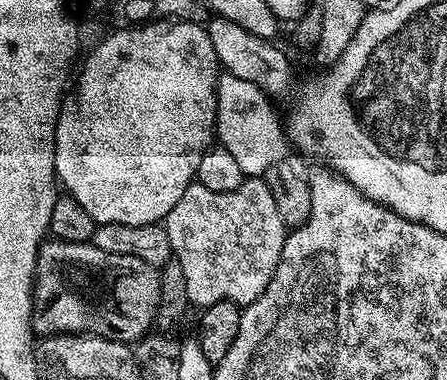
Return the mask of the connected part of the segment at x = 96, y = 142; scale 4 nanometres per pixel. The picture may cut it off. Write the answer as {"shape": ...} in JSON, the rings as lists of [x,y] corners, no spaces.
{"shape":[[[166,19],[166,20],[163,20],[163,21],[150,21],[150,22],[148,22],[148,23],[137,23],[137,24],[134,24],[134,25],[133,25],[133,26],[132,26],[132,27],[125,27],[125,28],[129,28],[129,29],[117,29],[117,30],[115,30],[115,31],[114,31],[114,33],[109,33],[109,34],[107,34],[107,35],[106,35],[106,37],[105,37],[105,38],[103,38],[103,39],[102,39],[102,41],[101,41],[101,42],[99,42],[99,43],[98,43],[98,45],[97,45],[97,46],[95,46],[95,47],[94,47],[94,49],[93,49],[93,50],[91,50],[91,51],[90,51],[90,53],[89,53],[89,58],[87,58],[87,59],[86,59],[86,61],[85,61],[85,70],[83,70],[83,71],[82,71],[82,73],[81,73],[81,74],[79,74],[79,75],[78,75],[78,77],[77,77],[77,90],[75,90],[75,91],[74,91],[74,93],[73,93],[73,101],[69,101],[69,100],[66,100],[66,101],[65,101],[65,102],[64,102],[64,104],[62,104],[62,106],[61,106],[61,114],[60,114],[60,115],[59,115],[59,119],[58,119],[58,120],[57,120],[57,130],[56,130],[56,131],[55,131],[55,171],[56,171],[56,172],[57,172],[57,179],[58,179],[58,182],[60,182],[60,184],[61,184],[61,185],[62,185],[62,186],[63,186],[63,189],[64,189],[64,192],[65,192],[65,193],[66,193],[66,194],[68,194],[68,196],[70,196],[70,197],[73,197],[73,198],[74,198],[74,199],[75,199],[75,200],[77,200],[77,202],[78,202],[78,203],[79,203],[79,207],[83,207],[83,211],[87,211],[87,215],[91,215],[91,219],[92,219],[92,220],[93,220],[93,223],[94,223],[94,226],[98,226],[98,225],[156,225],[156,224],[158,224],[158,223],[161,223],[161,222],[164,222],[164,220],[165,220],[165,216],[166,216],[166,215],[168,215],[168,213],[169,213],[169,212],[170,212],[170,211],[171,211],[171,207],[175,207],[175,203],[179,203],[179,199],[183,199],[183,191],[187,191],[187,187],[188,187],[188,186],[189,186],[189,185],[192,185],[192,184],[194,184],[194,181],[195,181],[195,178],[196,178],[196,176],[197,176],[197,168],[198,168],[198,167],[199,167],[199,159],[203,159],[203,155],[204,155],[204,154],[205,154],[205,152],[206,152],[206,151],[207,151],[207,150],[208,150],[208,149],[209,149],[209,148],[210,148],[210,147],[211,147],[211,146],[212,146],[212,145],[213,145],[213,144],[214,144],[214,141],[215,141],[215,130],[216,130],[216,128],[217,128],[217,78],[218,78],[218,76],[219,76],[219,62],[218,62],[218,60],[217,60],[217,56],[216,56],[216,55],[215,55],[215,47],[214,47],[214,46],[213,46],[213,43],[214,43],[214,42],[213,42],[213,41],[212,41],[212,39],[210,39],[210,37],[209,37],[209,30],[208,30],[208,28],[206,28],[206,26],[205,26],[205,25],[204,25],[204,24],[201,24],[201,23],[198,23],[198,22],[196,22],[196,21],[179,21],[179,20],[176,20],[176,19]]]}

